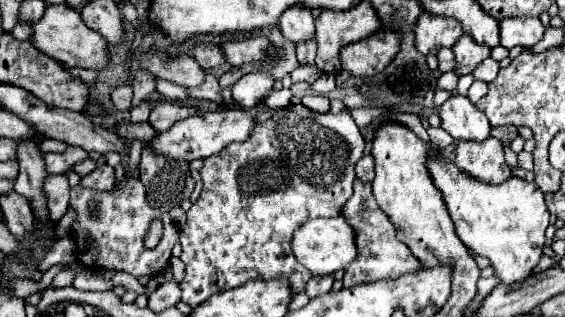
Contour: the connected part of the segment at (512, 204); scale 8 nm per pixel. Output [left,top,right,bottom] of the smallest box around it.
[427,156,549,286]

